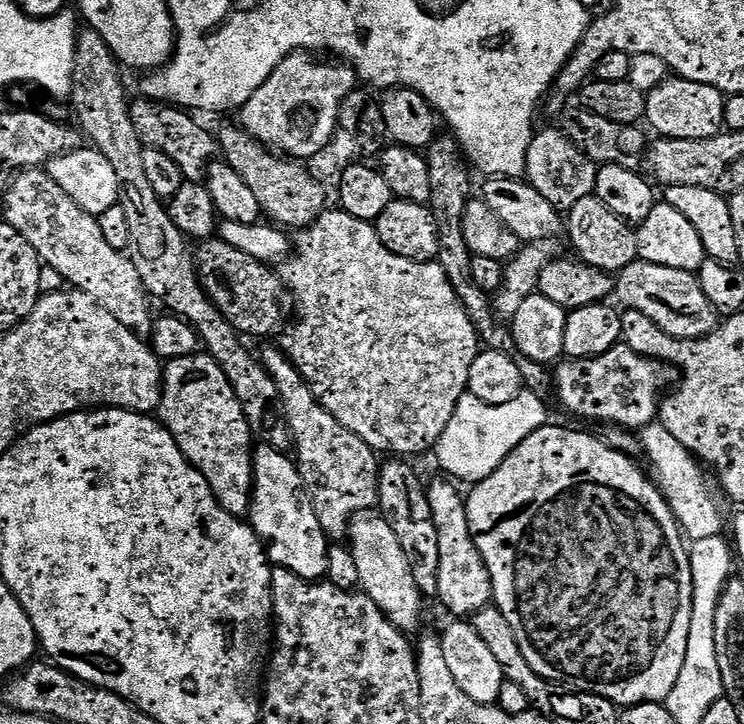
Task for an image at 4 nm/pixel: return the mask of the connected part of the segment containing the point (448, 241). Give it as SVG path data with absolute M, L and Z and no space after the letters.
M437 135L436 141L426 150L426 159L430 170L430 186L432 187L430 207L434 218L438 222L438 238L440 239L438 262L442 266L442 270L446 270L446 278L450 278L450 286L454 286L466 314L470 314L470 322L474 322L481 341L491 351L501 352L514 358L514 362L524 379L524 386L527 391L545 398L551 397L554 392L553 373L545 365L540 364L538 361L532 361L520 352L515 344L515 338L512 336L511 327L496 315L493 297L481 290L480 287L474 286L474 273L470 267L473 255L470 246L466 246L466 238L462 231L462 214L466 214L466 206L473 195L473 173L470 171L470 164L462 151L460 141L456 139L455 135L447 135Z

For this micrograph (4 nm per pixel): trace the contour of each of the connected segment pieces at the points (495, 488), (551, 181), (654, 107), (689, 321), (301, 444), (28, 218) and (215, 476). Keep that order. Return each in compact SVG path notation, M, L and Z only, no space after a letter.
M555 422L538 429L534 434L526 437L515 450L490 474L490 478L480 481L471 489L472 493L467 493L467 510L469 518L469 530L473 536L474 545L478 548L478 553L485 560L489 568L490 578L493 580L492 599L495 607L500 609L501 614L510 622L514 629L514 635L518 637L518 646L522 646L522 654L526 654L526 662L530 662L530 670L538 673L543 680L548 680L552 684L562 684L566 688L571 688L578 692L589 692L598 694L617 706L631 706L634 704L658 704L667 701L670 690L674 690L674 682L678 682L678 674L682 674L682 662L686 662L686 638L690 638L690 606L692 605L692 579L690 578L690 558L688 557L689 545L682 535L681 527L678 525L675 514L672 513L671 506L664 499L664 494L653 481L648 481L648 476L636 465L637 461L631 456L622 454L614 450L603 439L591 436L588 432L575 432L572 428L559 428Z
M552 128L545 132L537 131L533 135L526 154L524 176L527 183L532 184L534 190L546 198L546 202L550 202L550 206L567 210L595 193L598 166L589 156L582 154L582 150L578 150L578 146L574 146L574 142L570 142L563 132Z
M672 74L662 82L662 86L654 86L654 90L647 93L647 97L644 111L646 124L649 129L652 127L656 131L657 137L665 140L705 140L719 136L725 131L726 96L714 86L690 82L686 78Z
M639 258L615 277L614 300L621 309L638 310L638 314L646 314L650 322L674 338L697 340L708 336L722 320L703 293L697 273L674 270L674 266L658 266Z
M276 348L265 350L262 363L270 378L274 378L278 394L282 394L286 422L292 428L296 467L300 469L314 514L318 514L318 522L322 522L322 530L329 541L347 541L353 520L371 513L379 505L381 457L370 445L362 442L354 430L346 430L346 426L342 426L334 414L321 406L311 386L292 365L288 353Z
M30 168L19 173L8 188L8 193L2 198L2 204L4 204L3 223L18 230L18 234L22 234L22 238L26 238L30 246L34 246L41 261L54 266L54 270L62 274L65 285L90 294L90 298L94 298L98 306L110 310L110 314L114 314L114 318L118 318L118 322L122 322L122 326L126 326L130 331L144 334L151 329L154 323L154 315L152 316L154 304L148 291L144 289L142 278L138 278L138 270L131 255L114 250L103 238L97 217L82 210L82 206L78 206L78 202L74 202L74 198L70 198L70 194L66 194L66 190L62 190L62 186L58 186L58 182L54 182L54 178L50 178L47 171Z
M207 354L167 361L162 368L162 379L164 393L158 409L160 423L174 438L174 442L178 442L178 450L182 450L182 454L199 470L202 478L206 478L222 510L232 516L247 517L252 506L252 485L256 478L252 461L254 437L251 426L246 422L242 402L238 402L238 394L234 394L234 386L230 386L226 374L217 366L214 357Z

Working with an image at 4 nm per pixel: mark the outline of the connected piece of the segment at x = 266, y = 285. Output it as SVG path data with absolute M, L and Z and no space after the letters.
M219 238L203 241L195 249L194 259L205 294L241 337L272 336L279 330L284 320L286 289L269 265L242 254L242 250L234 250L234 246Z

